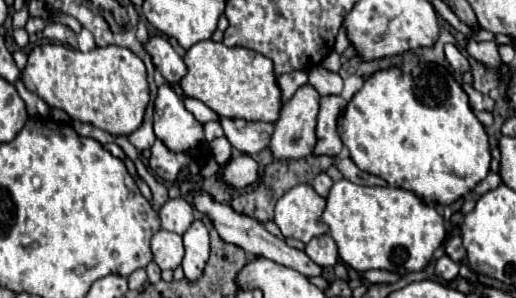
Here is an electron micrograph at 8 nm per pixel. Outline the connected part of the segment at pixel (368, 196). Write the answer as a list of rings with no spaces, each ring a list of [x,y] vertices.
[[[350,180],[334,182],[328,194],[328,204],[322,214],[322,222],[328,224],[330,228],[328,234],[334,238],[338,246],[340,260],[358,272],[374,268],[374,270],[388,270],[406,276],[408,272],[422,270],[446,236],[446,226],[438,210],[418,200],[412,192],[392,186],[358,186]]]

